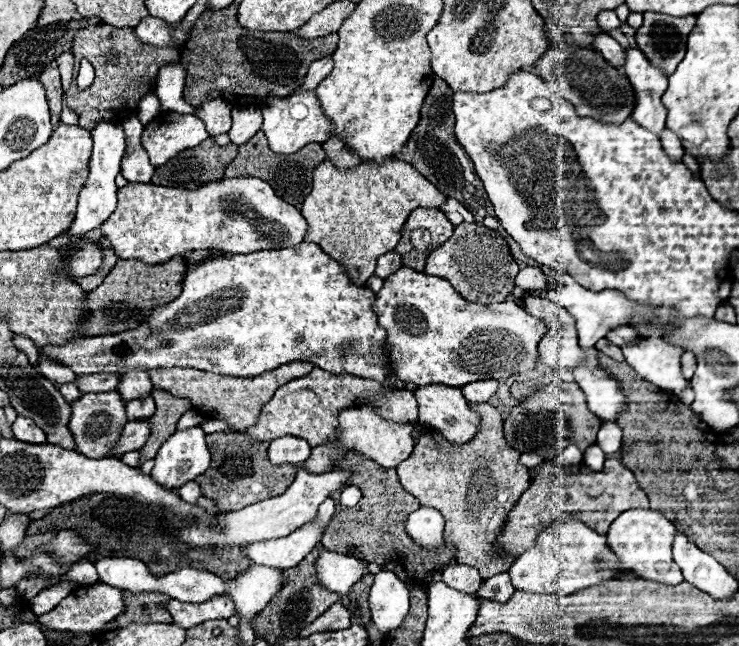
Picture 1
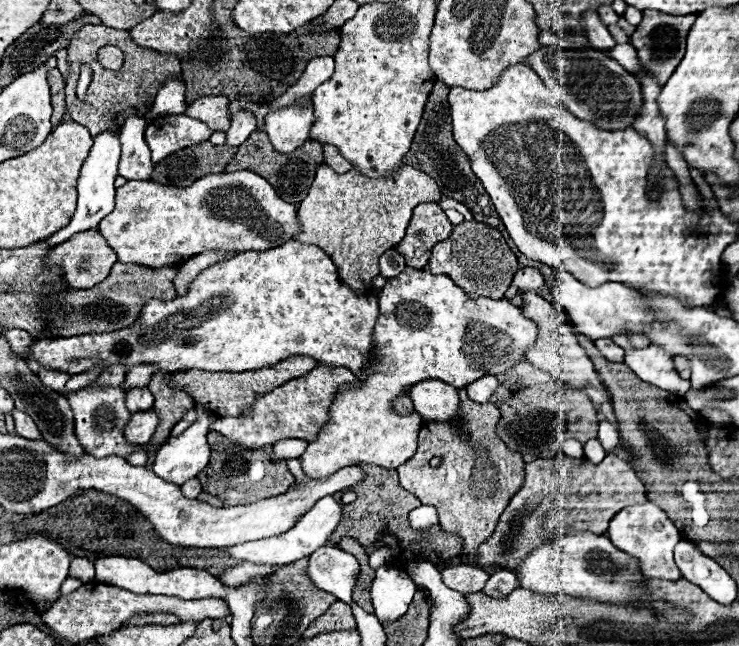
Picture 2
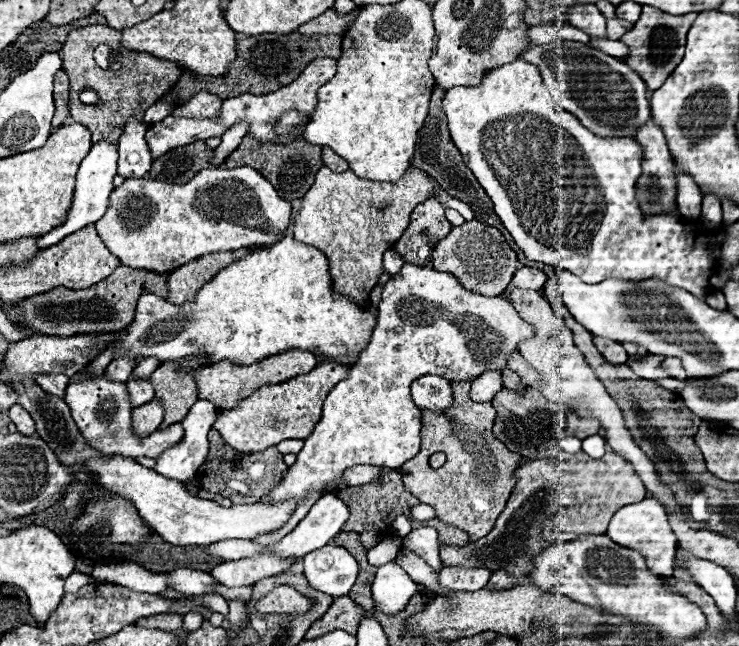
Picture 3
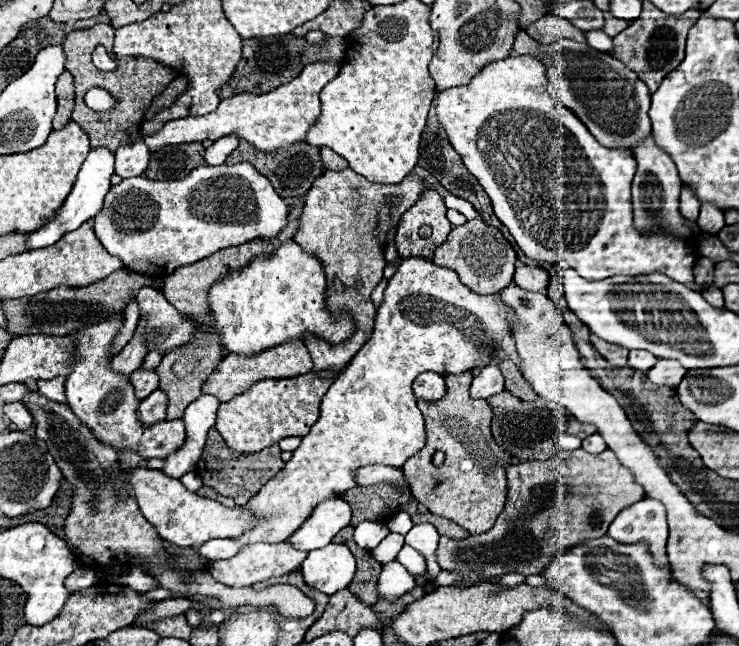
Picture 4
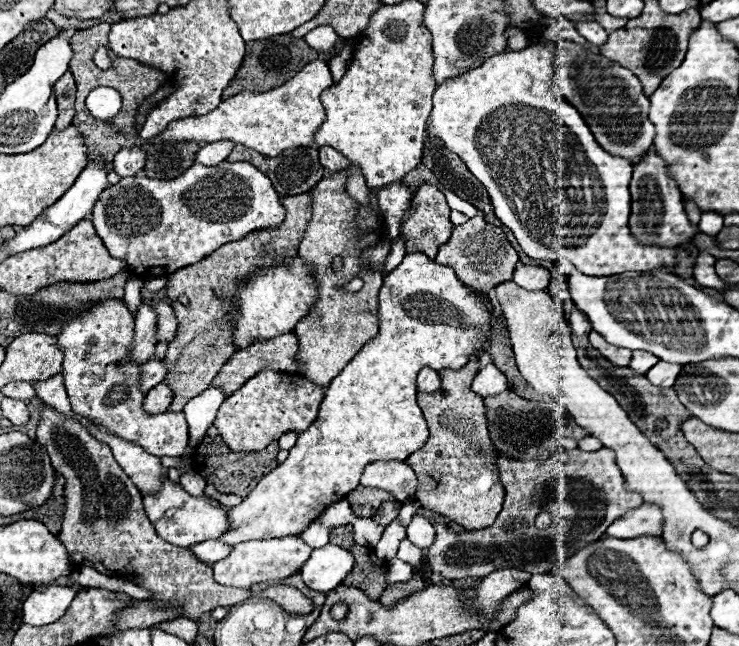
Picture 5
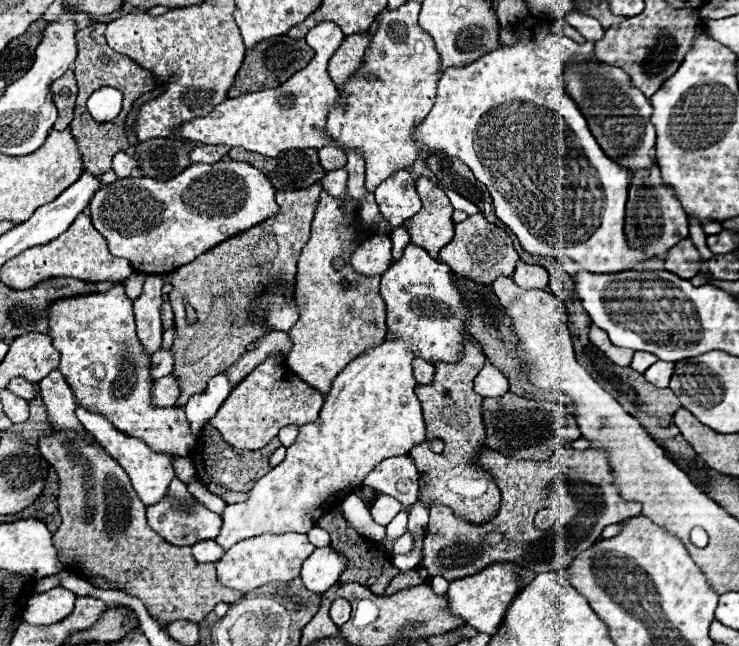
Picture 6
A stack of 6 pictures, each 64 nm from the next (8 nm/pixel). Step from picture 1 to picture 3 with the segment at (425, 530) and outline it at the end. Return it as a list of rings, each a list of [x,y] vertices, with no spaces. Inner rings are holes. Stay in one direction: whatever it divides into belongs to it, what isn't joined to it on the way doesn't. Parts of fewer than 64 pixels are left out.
[[[418,504],[418,506],[412,508],[410,516],[412,516],[414,522],[424,522],[424,520],[432,520],[432,518],[436,518],[436,512],[434,512],[434,508],[428,506],[428,504]]]

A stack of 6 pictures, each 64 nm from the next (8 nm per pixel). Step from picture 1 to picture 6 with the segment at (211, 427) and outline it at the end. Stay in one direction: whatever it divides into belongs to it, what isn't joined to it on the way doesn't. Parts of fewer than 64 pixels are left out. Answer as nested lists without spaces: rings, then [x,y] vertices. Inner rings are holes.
[[[276,358],[264,360],[248,378],[244,378],[224,400],[218,414],[208,422],[220,430],[222,438],[238,450],[264,448],[284,426],[304,426],[318,418],[324,396],[298,378],[288,366],[280,366]]]

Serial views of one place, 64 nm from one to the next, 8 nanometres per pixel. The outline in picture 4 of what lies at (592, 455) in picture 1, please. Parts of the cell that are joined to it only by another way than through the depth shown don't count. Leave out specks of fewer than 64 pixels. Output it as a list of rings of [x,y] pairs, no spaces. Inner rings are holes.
[[[592,434],[592,436],[588,436],[588,438],[582,440],[582,448],[588,450],[588,452],[596,452],[598,454],[598,452],[606,450],[606,444],[604,444],[604,440],[602,440],[600,434]]]

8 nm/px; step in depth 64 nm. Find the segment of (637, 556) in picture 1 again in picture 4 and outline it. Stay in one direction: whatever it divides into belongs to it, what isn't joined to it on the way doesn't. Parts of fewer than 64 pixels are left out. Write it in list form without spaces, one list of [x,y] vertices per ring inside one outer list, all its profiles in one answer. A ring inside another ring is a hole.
[[[644,498],[624,508],[608,528],[608,536],[622,544],[648,544],[656,566],[668,566],[668,524],[664,506]]]

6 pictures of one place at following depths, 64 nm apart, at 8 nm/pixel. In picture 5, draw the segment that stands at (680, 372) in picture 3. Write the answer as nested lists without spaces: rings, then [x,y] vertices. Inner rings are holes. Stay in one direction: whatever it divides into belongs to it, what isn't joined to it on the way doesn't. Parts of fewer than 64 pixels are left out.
[[[658,362],[656,366],[652,366],[648,372],[646,372],[646,378],[654,384],[654,386],[660,386],[660,388],[670,388],[676,384],[676,378],[680,374],[682,366],[680,364],[670,364],[670,362]]]

